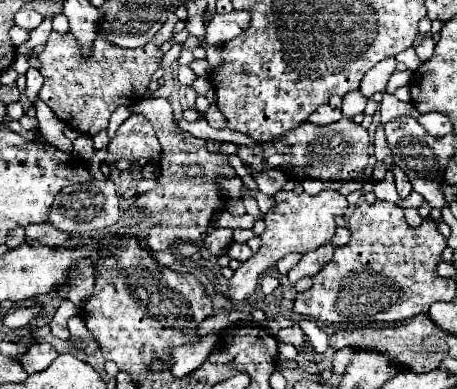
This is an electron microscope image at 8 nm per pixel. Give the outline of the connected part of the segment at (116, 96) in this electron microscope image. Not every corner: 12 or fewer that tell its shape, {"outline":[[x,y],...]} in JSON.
{"outline":[[52,32],[40,98],[96,136],[158,70],[158,40],[126,50],[98,32],[82,58]]}

